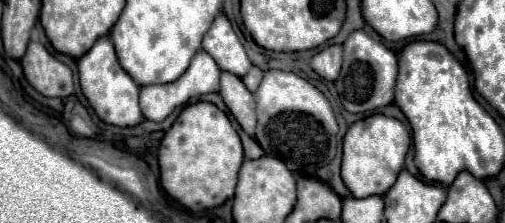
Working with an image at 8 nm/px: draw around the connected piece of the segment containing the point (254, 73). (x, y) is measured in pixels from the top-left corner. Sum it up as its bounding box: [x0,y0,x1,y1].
[242,66,264,92]

